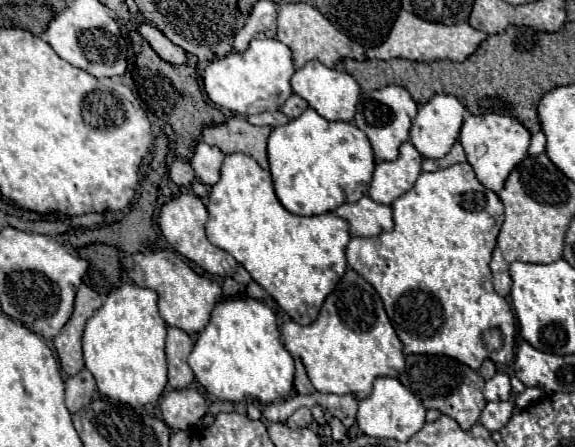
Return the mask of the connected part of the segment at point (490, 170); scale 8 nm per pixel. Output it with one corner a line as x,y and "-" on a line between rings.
479,114
479,116
469,116
465,120
465,124
461,128
459,142
463,144
465,154
467,154
467,162
473,166
479,182
485,188
499,194
501,188
505,186
505,180
507,180
509,172
523,158
527,158
531,134
517,118
499,116
499,114

